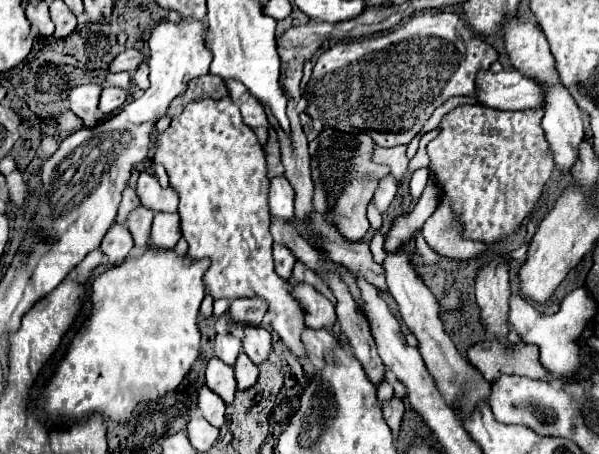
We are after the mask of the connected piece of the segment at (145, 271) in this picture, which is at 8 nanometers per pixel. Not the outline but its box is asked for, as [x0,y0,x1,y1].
[37,250,211,422]

